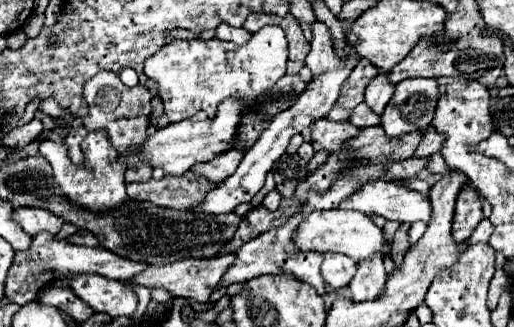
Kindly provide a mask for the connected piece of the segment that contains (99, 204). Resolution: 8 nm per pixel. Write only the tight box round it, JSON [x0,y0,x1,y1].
[39,130,127,214]

